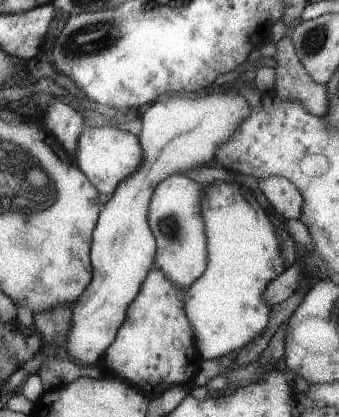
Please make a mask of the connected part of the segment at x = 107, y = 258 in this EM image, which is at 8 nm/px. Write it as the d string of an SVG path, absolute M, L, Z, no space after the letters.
M234 88L202 92L197 95L172 95L169 99L155 101L142 114L143 127L140 131L140 149L142 149L142 163L140 167L116 186L114 193L106 201L104 209L99 211L98 221L91 234L91 267L92 279L88 287L79 295L71 306L72 317L70 329L64 337L64 351L72 361L78 361L81 366L92 366L92 363L101 361L104 351L115 341L115 335L126 317L128 306L132 299L139 294L144 278L153 267L156 245L148 225L148 202L155 191L155 187L172 174L181 174L191 168L202 167L205 163L214 163L216 149L236 131L242 119L248 115L248 103Z

